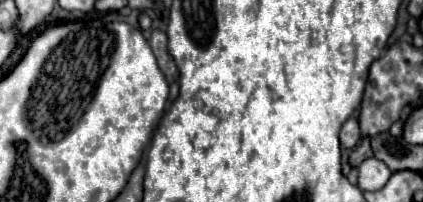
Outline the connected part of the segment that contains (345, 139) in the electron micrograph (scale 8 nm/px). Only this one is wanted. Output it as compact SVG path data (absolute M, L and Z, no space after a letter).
M349 118L343 126L341 126L341 132L339 132L339 142L343 148L355 148L361 140L361 132L359 132L359 126L357 126L357 120L355 118Z

